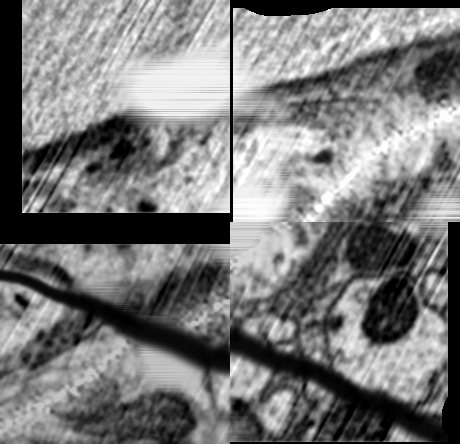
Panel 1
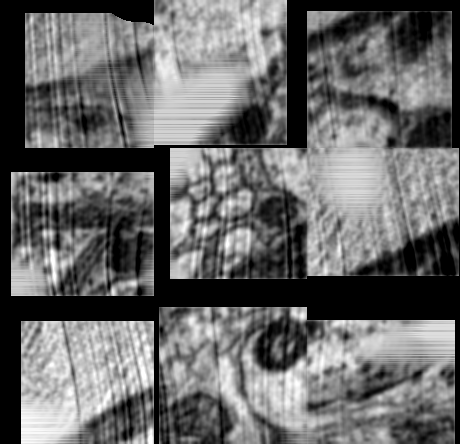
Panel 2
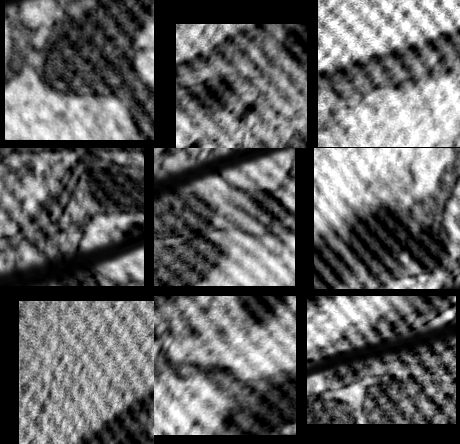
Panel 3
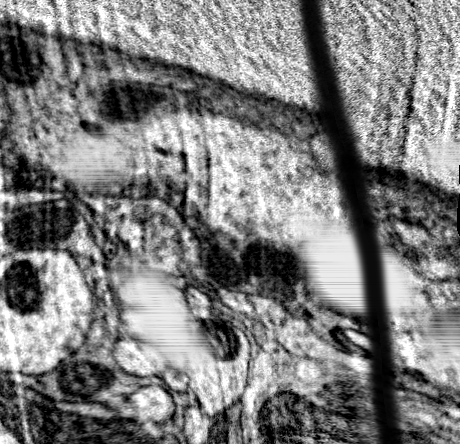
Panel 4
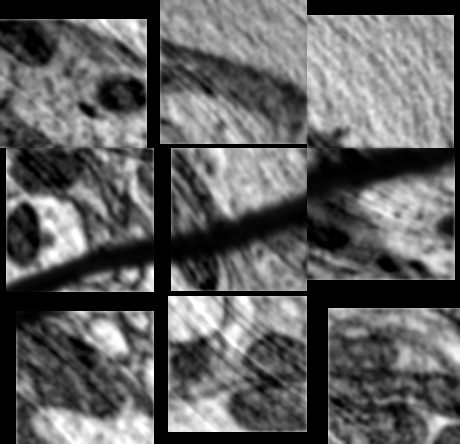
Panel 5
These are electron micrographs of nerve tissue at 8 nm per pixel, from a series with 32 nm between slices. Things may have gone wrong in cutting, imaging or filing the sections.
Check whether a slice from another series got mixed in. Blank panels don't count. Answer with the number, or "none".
none

